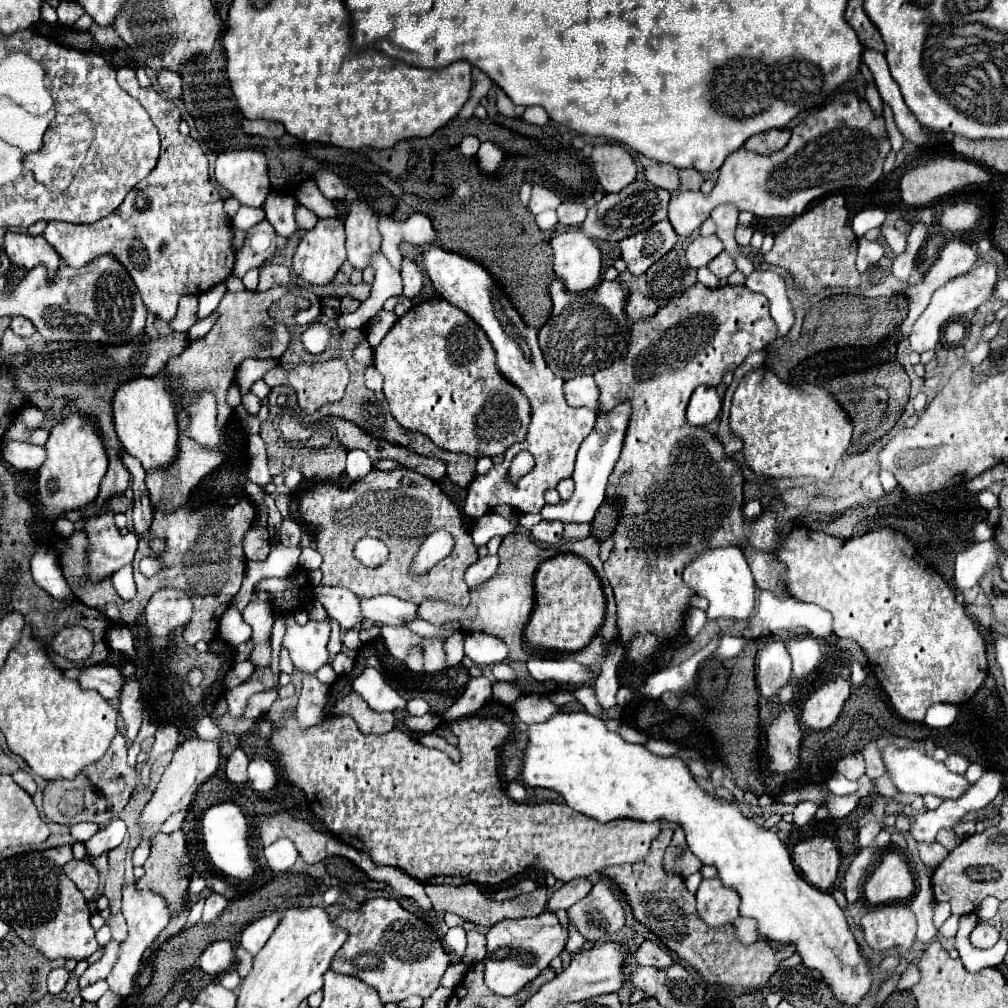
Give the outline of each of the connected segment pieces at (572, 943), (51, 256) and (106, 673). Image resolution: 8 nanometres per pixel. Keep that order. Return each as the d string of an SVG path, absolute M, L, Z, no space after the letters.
M573 926L573 928L569 928L569 942L567 942L567 952L571 952L571 954L575 954L575 952L579 952L581 950L581 946L585 944L585 938L579 934L579 930Z
M7 232L5 234L5 252L13 264L23 266L27 270L45 266L49 278L55 276L59 262L61 262L59 254L55 254L55 248L43 236Z
M89 666L79 676L83 688L99 690L105 700L119 700L125 676L115 666Z

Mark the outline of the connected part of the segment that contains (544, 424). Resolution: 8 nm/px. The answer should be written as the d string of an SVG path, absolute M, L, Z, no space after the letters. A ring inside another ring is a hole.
M431 246L425 252L425 270L435 286L435 290L453 306L459 306L465 314L469 314L487 334L493 350L495 350L495 362L499 372L517 386L531 404L531 424L527 438L521 444L511 446L503 462L495 464L487 474L477 476L469 484L469 494L465 500L465 514L469 518L479 518L487 514L497 504L509 504L515 512L527 514L527 512L541 512L545 506L545 490L555 488L561 478L567 478L573 474L573 464L577 450L581 442L591 434L595 426L597 412L589 408L571 408L563 398L563 378L555 376L551 368L545 364L541 348L537 344L537 330L527 328L525 322L519 318L517 310L507 302L507 296L499 286L495 286L495 280L483 266L477 262L471 262L469 258L463 258L453 252L445 252L441 248ZM519 450L529 450L535 458L535 468L523 476L521 480L507 482L507 470L511 466L511 460Z

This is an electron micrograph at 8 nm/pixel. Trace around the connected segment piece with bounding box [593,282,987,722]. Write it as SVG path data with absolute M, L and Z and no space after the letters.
M693 284L691 288L687 288L683 292L683 296L677 298L677 302L671 302L667 306L661 306L651 318L647 320L641 320L641 322L633 322L631 324L631 338L629 338L629 354L617 362L613 362L611 366L603 368L603 370L597 370L593 376L595 376L595 382L597 382L597 388L599 388L599 412L605 414L609 410L613 410L617 404L621 404L623 400L629 400L631 402L631 418L629 418L629 426L627 426L627 432L625 432L625 440L623 440L623 450L621 450L621 456L619 456L619 462L615 464L611 476L609 476L609 484L607 484L607 500L611 500L615 506L619 506L619 524L613 532L613 550L611 550L611 556L607 558L607 562L603 564L605 566L605 576L615 592L615 602L617 602L617 642L619 646L623 648L623 654L625 654L625 662L633 664L633 666L641 666L645 662L651 660L651 656L667 642L667 640L673 640L679 636L683 624L685 624L685 618L687 618L687 610L689 610L689 602L691 598L695 596L693 590L687 590L685 582L683 582L683 570L687 564L691 564L695 560L695 556L705 550L705 548L711 548L711 546L753 546L761 552L767 552L767 554L773 554L775 560L783 562L785 564L785 572L781 576L781 584L785 586L785 590L789 592L789 596L793 596L795 600L801 600L801 602L811 602L811 604L817 604L825 610L831 612L833 616L833 634L839 636L839 638L851 638L855 640L867 660L869 660L869 666L873 666L873 672L877 676L877 680L881 682L883 690L887 692L893 708L907 720L915 720L915 722L921 722L925 718L925 712L931 704L937 704L937 702L949 702L949 704L961 704L965 700L969 700L977 688L983 684L985 676L987 676L987 658L985 658L985 642L983 642L983 636L979 634L979 630L975 628L973 620L967 616L965 612L965 606L957 604L955 598L955 592L947 586L947 582L923 560L919 558L913 542L903 534L903 532L897 532L893 528L875 528L863 536L857 536L857 538L835 538L831 534L823 534L823 532L817 532L817 530L791 530L789 536L779 536L777 530L775 530L775 512L767 512L767 514L761 514L753 520L745 520L743 518L743 470L741 470L741 464L733 458L729 458L725 454L725 448L723 444L719 442L719 438L715 434L711 434L707 428L703 426L691 426L685 418L685 410L687 410L687 404L689 404L689 398L693 394L693 390L699 386L699 384L711 384L711 386L717 386L723 378L725 372L733 372L745 358L747 354L755 352L755 350L763 350L767 348L767 344L775 338L775 322L771 322L771 316L769 316L769 302L763 294L755 294L751 290L747 290L745 286L729 286L725 284L723 288L715 288L715 290L709 290L707 286L703 284Z

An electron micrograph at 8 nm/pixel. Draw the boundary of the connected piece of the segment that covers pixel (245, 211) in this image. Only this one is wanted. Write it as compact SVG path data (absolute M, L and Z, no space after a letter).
M241 206L237 216L233 218L233 226L239 230L249 230L255 224L265 220L265 210L263 208L249 208L249 206Z

